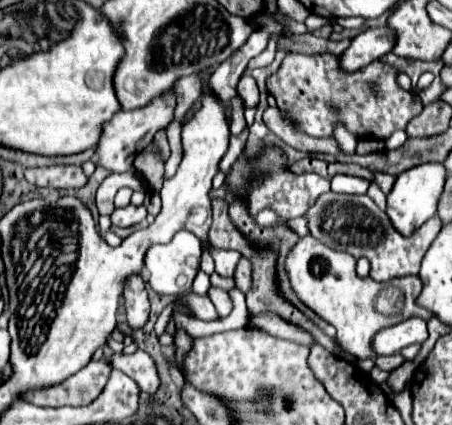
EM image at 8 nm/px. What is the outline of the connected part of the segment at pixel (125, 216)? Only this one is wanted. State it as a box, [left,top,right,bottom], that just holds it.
[112,203,146,227]

